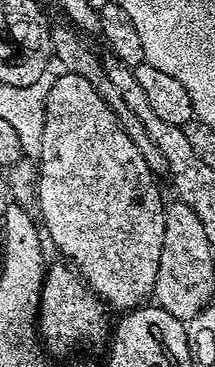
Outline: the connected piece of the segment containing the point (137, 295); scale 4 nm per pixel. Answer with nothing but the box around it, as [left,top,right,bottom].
[36,73,166,309]

